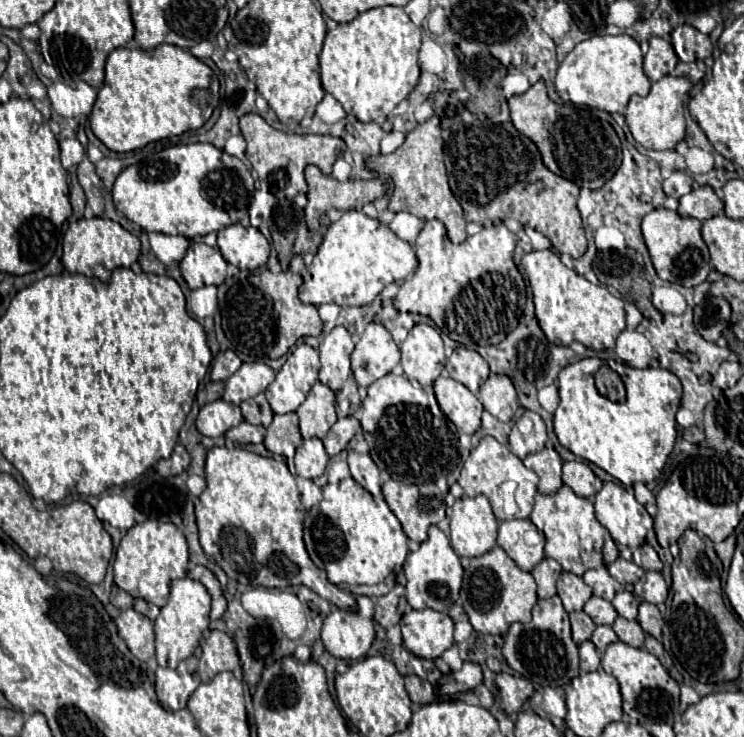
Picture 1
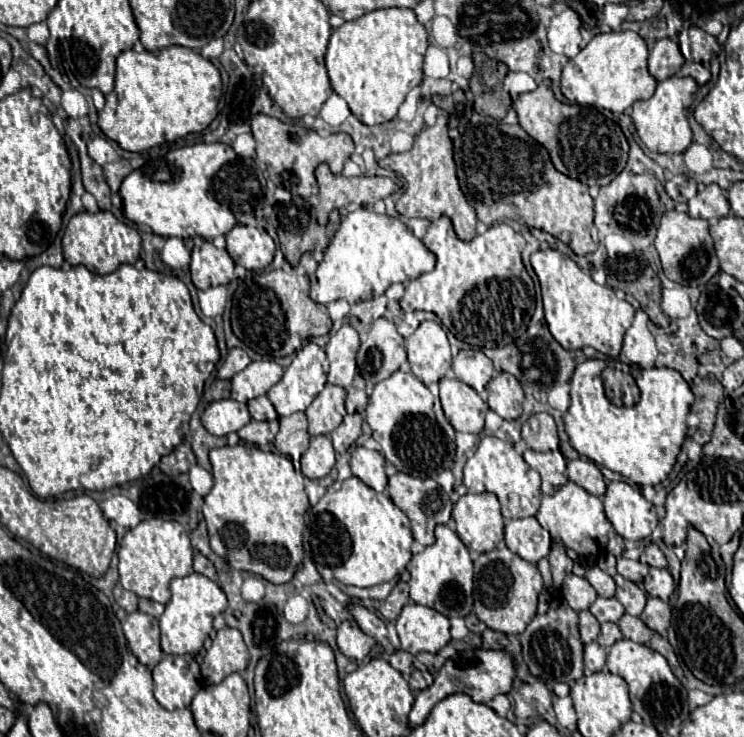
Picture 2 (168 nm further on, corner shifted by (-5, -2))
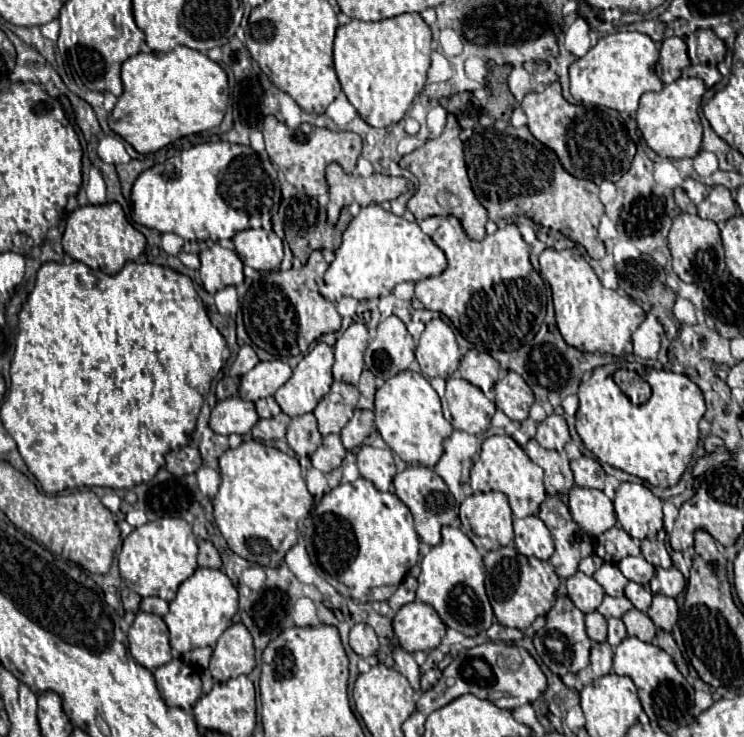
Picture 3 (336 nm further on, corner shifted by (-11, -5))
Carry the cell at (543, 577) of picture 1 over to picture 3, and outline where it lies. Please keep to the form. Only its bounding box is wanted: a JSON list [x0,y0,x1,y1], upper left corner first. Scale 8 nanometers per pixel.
[539,496,593,580]

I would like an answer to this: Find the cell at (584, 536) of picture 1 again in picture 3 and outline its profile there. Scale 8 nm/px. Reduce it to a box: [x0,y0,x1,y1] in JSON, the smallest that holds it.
[567,486,617,540]

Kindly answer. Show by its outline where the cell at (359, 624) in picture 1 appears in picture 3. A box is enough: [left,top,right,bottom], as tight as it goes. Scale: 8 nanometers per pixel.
[349,624,379,658]

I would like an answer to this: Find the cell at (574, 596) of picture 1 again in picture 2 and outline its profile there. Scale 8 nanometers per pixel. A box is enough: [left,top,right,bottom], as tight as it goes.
[561,573,597,611]

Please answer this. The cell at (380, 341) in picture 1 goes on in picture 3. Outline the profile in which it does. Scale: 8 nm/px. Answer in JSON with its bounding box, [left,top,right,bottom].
[365,316,415,380]

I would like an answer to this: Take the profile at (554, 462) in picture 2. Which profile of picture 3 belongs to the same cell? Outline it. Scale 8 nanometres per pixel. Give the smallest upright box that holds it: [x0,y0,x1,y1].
[525,440,573,496]

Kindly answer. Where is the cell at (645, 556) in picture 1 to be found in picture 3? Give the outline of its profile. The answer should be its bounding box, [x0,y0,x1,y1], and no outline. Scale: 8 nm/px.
[640,539,671,568]

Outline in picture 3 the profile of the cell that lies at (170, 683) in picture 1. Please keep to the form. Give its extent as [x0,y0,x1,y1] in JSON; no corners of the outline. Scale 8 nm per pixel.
[155,658,201,710]

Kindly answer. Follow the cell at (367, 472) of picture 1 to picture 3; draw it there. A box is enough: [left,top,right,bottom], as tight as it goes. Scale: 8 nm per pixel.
[357,446,395,492]

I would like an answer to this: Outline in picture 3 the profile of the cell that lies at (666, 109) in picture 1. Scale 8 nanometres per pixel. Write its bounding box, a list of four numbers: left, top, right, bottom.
[637,78,705,158]

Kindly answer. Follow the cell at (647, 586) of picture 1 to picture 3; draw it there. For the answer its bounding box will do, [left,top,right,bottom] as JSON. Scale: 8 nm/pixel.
[650,568,685,596]

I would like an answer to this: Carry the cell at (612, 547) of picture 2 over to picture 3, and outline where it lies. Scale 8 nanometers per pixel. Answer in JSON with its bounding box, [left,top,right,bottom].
[597,528,639,563]

